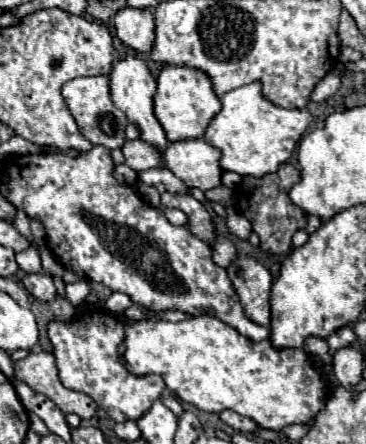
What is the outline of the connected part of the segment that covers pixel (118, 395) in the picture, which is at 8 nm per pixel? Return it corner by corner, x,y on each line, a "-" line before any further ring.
82,310
72,322
50,322
48,336
54,344
54,356
60,372
60,380
66,388
88,394
114,422
138,420
142,418
154,400
164,392
162,376
134,376
130,374
118,358
118,344
124,340
126,322
110,312

